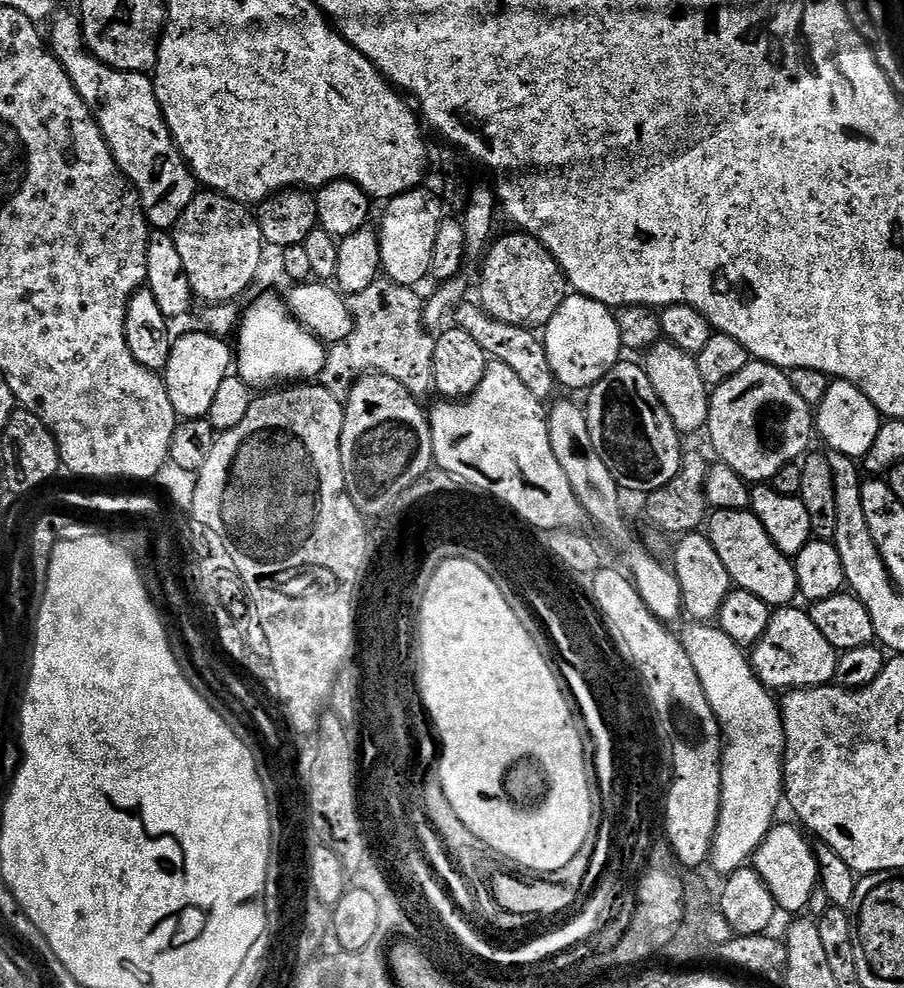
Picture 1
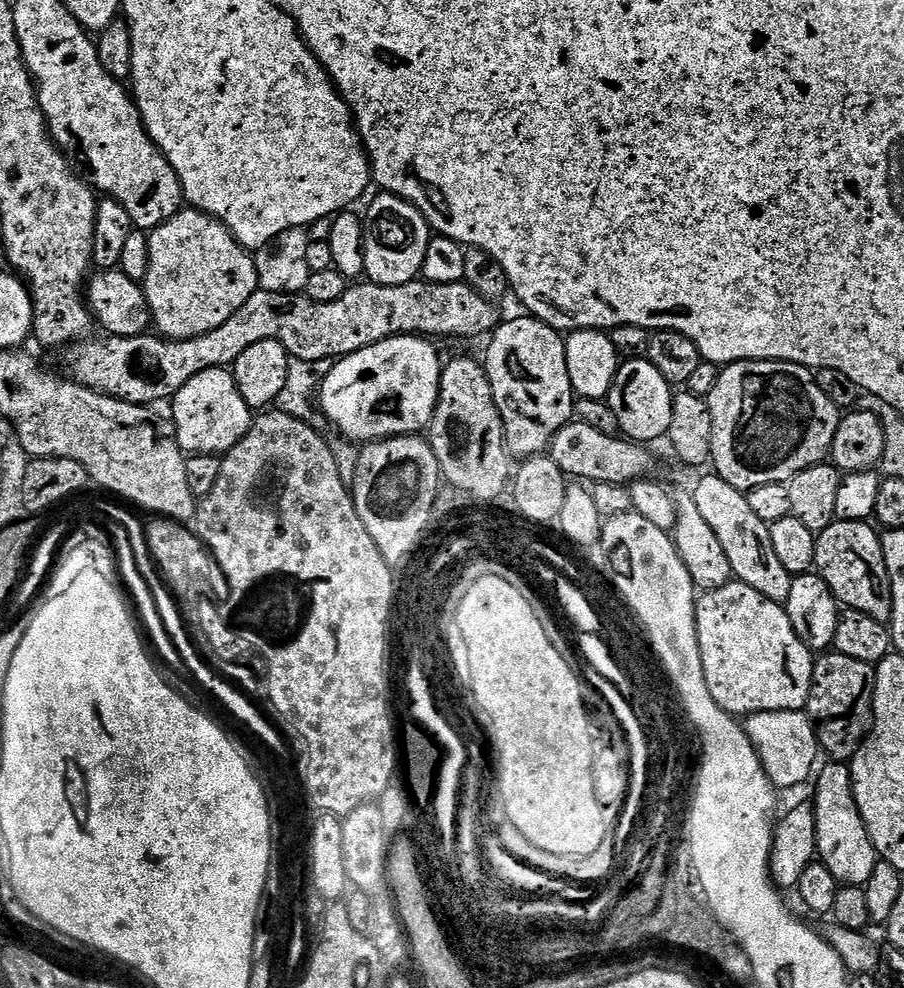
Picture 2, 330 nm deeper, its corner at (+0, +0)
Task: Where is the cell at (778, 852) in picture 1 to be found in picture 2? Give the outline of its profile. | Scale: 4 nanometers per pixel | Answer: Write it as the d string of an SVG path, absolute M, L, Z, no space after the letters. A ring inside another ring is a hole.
M835 762L825 763L825 768L819 769L816 780L816 800L814 807L816 810L816 854L819 863L829 868L830 874L839 881L841 885L859 885L867 884L868 879L874 872L878 861L876 847L872 844L870 834L866 830L866 822L862 822L858 802L854 798L852 789L852 770L848 764L837 764Z

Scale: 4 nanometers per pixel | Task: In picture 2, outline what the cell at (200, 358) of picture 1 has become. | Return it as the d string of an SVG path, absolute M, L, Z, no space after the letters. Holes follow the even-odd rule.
M228 368L202 370L170 401L171 423L176 440L185 454L223 454L229 452L248 432L254 419L253 409L246 406L242 394L238 394L236 380Z

